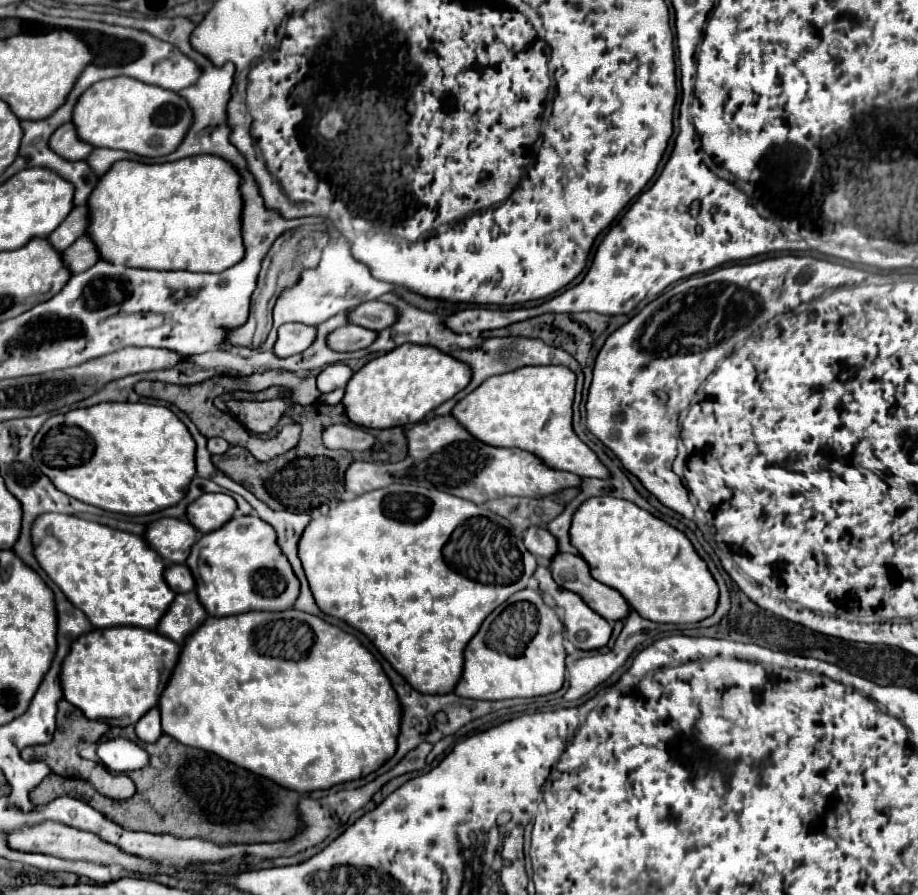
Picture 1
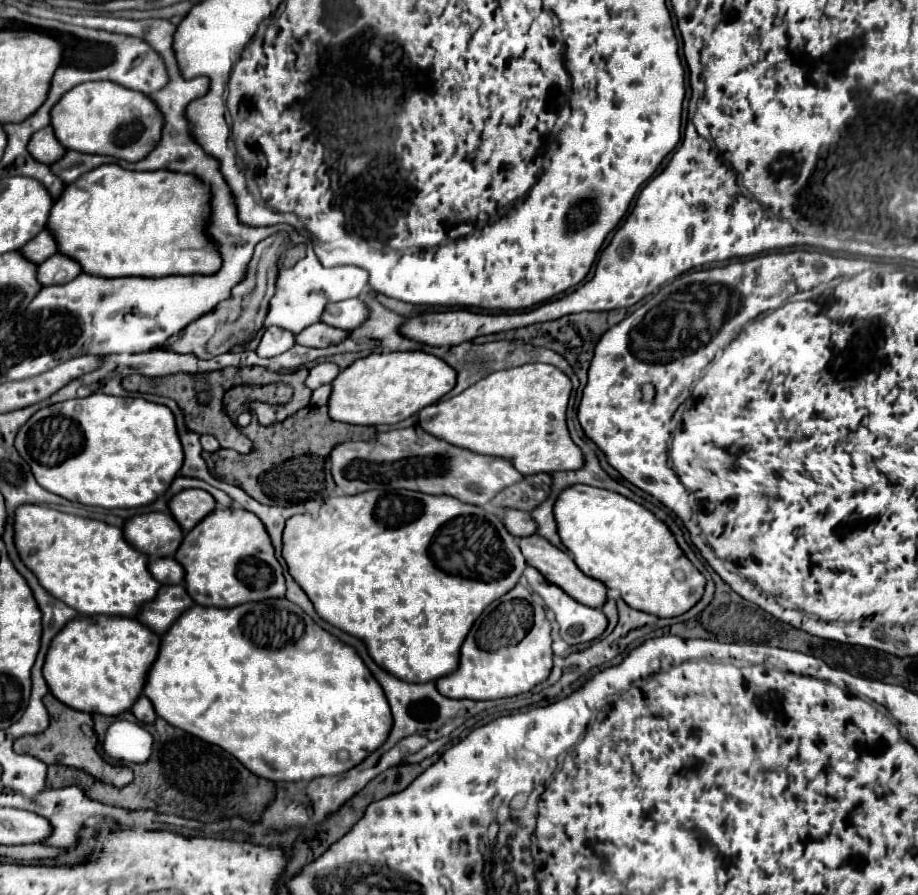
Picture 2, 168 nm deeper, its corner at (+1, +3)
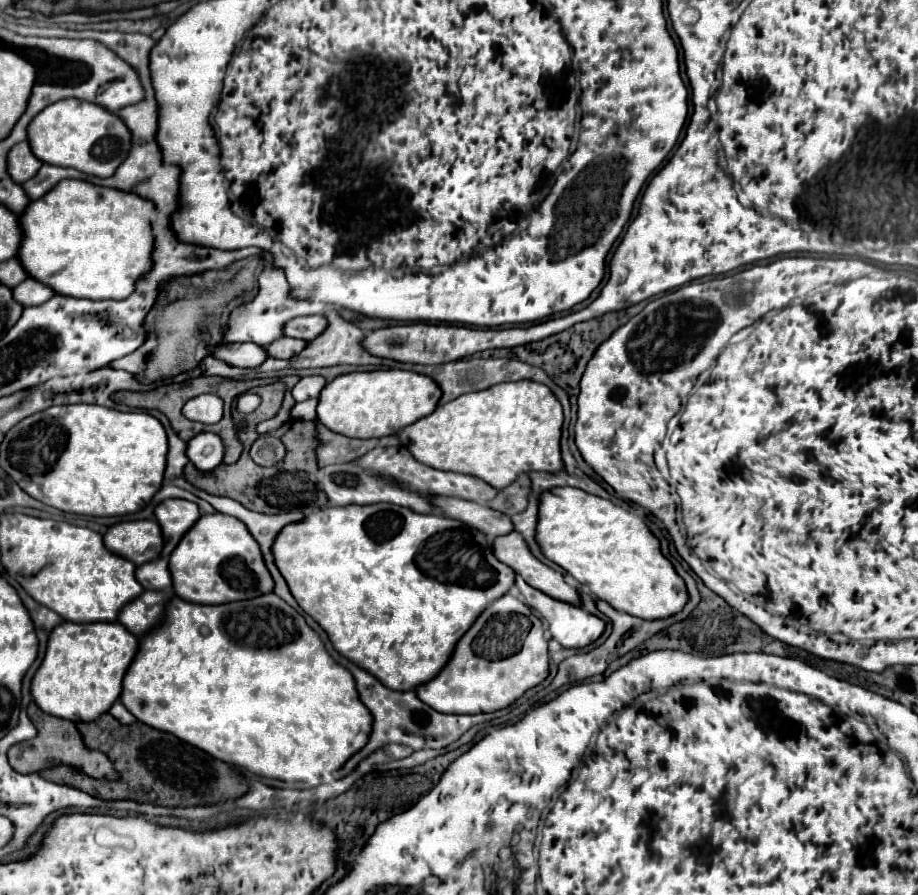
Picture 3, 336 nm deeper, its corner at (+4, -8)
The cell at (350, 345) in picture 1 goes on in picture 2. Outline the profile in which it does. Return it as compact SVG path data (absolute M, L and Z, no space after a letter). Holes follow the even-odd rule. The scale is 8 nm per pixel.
M316 323L316 325L310 325L308 329L300 331L296 335L296 343L304 345L304 347L328 347L328 345L342 341L344 337L346 337L346 331L334 329L326 323Z

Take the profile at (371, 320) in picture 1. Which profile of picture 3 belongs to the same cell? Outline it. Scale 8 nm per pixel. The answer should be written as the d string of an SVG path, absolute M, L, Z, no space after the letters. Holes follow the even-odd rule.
M303 316L297 320L291 320L285 326L285 336L291 338L301 338L301 340L313 340L317 336L321 336L327 328L327 318L325 316Z

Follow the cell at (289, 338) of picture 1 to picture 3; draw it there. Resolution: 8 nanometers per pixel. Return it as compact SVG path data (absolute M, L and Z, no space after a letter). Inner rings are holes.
M245 342L245 344L219 344L213 348L213 356L225 360L231 366L257 368L269 358L269 352L265 346Z

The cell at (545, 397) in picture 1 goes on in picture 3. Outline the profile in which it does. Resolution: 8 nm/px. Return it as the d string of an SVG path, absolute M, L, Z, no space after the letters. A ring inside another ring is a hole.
M519 380L519 382L501 382L479 392L469 392L455 398L453 402L437 406L433 414L403 428L399 436L401 442L409 446L411 454L423 464L427 462L437 470L473 474L501 490L509 486L523 472L555 474L565 468L559 448L561 424L563 424L563 412L561 412L561 402L555 398L555 394L541 382Z

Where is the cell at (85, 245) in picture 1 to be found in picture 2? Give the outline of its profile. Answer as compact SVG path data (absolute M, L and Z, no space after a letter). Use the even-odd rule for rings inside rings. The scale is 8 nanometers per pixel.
M56 253L56 257L50 257L48 261L40 263L38 265L38 271L36 271L36 279L48 287L48 285L60 285L60 283L68 283L72 281L74 277L78 277L82 271L80 271L80 265L76 261L72 261L70 257L64 257L60 253Z

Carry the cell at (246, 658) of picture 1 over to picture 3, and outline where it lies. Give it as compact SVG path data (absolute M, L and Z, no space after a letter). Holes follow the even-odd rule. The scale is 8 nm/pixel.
M277 594L259 596L257 600L221 604L221 606L189 604L189 602L181 600L179 596L175 596L167 604L167 616L165 616L163 628L155 628L155 632L149 632L145 638L141 638L139 652L123 680L121 702L143 724L169 732L169 734L177 736L179 740L193 744L193 746L209 752L211 756L217 756L219 760L225 760L229 764L249 770L251 774L257 774L263 778L275 778L275 780L283 780L283 782L305 782L315 776L321 778L321 776L337 772L353 754L357 754L369 742L369 736L373 730L373 716L371 716L369 708L365 708L365 704L361 702L351 672L347 668L343 668L341 664L337 664L325 652L321 638L303 622L303 616L295 608L285 604L285 600L281 600Z

